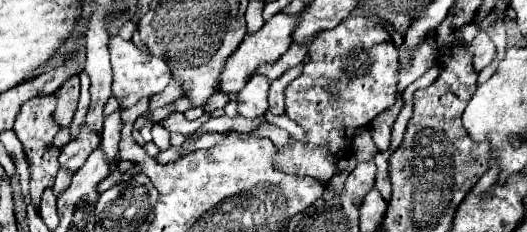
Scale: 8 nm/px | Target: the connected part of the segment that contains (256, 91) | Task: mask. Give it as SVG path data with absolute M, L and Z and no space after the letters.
M263 74L253 76L237 96L239 114L245 118L263 116L267 110L267 92L269 92L269 80Z

